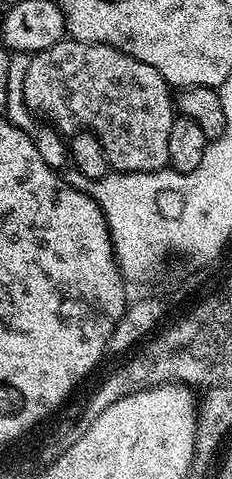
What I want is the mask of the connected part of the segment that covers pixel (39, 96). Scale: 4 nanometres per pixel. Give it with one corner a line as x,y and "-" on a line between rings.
65,39
54,43
54,47
46,47
46,51
31,54
26,72
25,103
33,114
48,117
47,124
61,135
87,131
96,136
115,172
157,172
170,162
173,90
150,63
142,63
114,47
97,41
86,43

